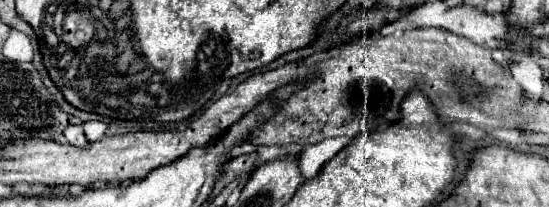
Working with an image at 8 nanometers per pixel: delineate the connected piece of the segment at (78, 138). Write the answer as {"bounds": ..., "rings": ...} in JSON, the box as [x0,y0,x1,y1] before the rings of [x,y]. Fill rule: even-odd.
{"bounds":[64,126,88,148],"rings":[[[68,126],[68,128],[64,130],[64,140],[66,140],[68,144],[80,146],[80,148],[88,144],[88,140],[86,140],[86,136],[84,136],[82,126]]]}

